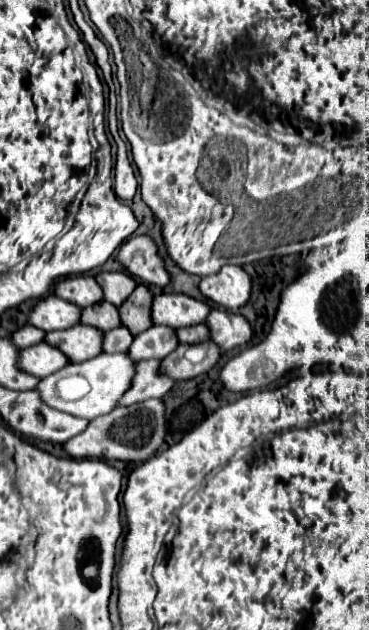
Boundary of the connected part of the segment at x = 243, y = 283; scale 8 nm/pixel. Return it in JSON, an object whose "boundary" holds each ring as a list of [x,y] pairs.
{"boundary":[[[224,265],[220,273],[208,275],[198,283],[200,293],[228,311],[238,311],[250,297],[250,275],[236,265]]]}

